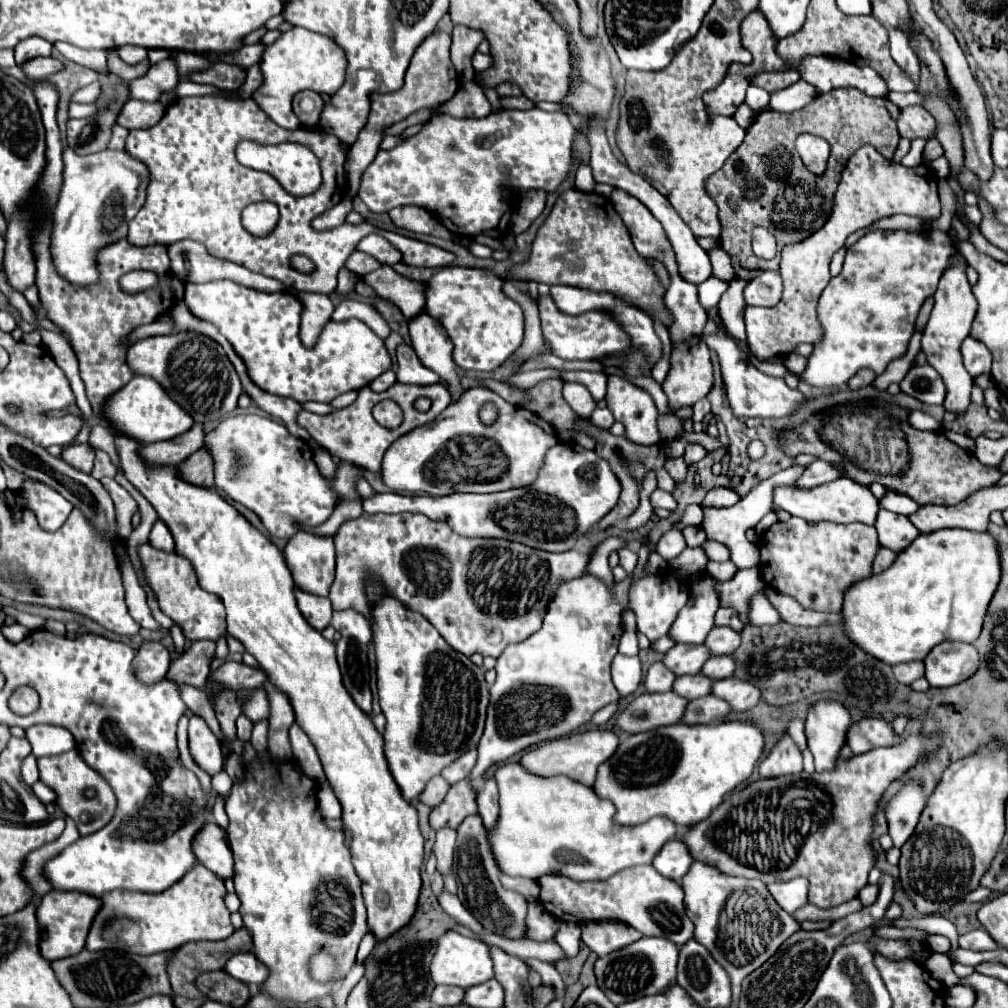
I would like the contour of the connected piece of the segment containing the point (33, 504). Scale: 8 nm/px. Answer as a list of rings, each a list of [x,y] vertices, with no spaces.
[[[26,480],[20,494],[26,498],[26,508],[34,510],[44,530],[58,530],[74,508],[62,494],[36,480]]]

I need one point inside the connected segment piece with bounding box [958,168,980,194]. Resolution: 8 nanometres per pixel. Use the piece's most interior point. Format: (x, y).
(969, 180)

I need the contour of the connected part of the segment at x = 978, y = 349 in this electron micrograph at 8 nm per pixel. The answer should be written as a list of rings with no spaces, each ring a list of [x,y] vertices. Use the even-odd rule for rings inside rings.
[[[966,338],[960,350],[962,350],[962,356],[964,356],[964,368],[968,370],[968,374],[972,378],[980,376],[980,374],[990,374],[992,356],[982,342],[978,342],[974,338]]]

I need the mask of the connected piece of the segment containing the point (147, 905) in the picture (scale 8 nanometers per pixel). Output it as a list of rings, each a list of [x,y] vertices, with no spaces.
[[[196,862],[196,866],[192,866],[192,870],[188,870],[188,874],[184,874],[180,882],[172,884],[168,890],[158,894],[128,892],[128,890],[106,892],[100,896],[102,906],[90,926],[86,948],[92,952],[98,952],[98,950],[118,946],[118,942],[112,944],[102,938],[104,922],[114,916],[126,916],[140,924],[140,930],[142,930],[140,944],[136,944],[134,948],[126,948],[132,954],[158,954],[158,952],[170,952],[186,942],[224,940],[234,932],[230,924],[230,910],[224,906],[224,894],[226,894],[226,888],[222,878],[216,878],[216,874],[212,874],[200,862]]]

